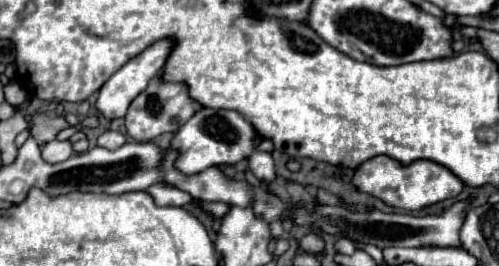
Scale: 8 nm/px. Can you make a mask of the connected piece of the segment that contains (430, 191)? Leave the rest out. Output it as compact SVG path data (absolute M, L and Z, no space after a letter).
M372 158L372 162L364 162L360 170L356 170L352 180L360 192L374 194L376 198L384 200L390 206L404 208L404 210L420 210L438 202L444 202L448 198L454 198L462 192L464 184L444 166L428 160L412 162L412 166L396 166L392 158Z

